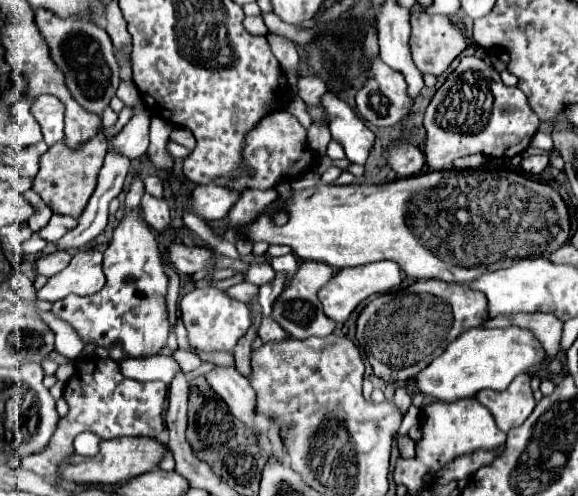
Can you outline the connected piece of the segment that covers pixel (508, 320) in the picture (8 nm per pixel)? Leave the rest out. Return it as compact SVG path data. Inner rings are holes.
M516 313L516 315L498 315L494 319L488 319L482 327L484 329L496 329L496 327L508 327L508 325L520 325L534 331L534 335L540 339L542 347L550 357L554 357L560 351L560 333L562 333L562 321L550 313Z

